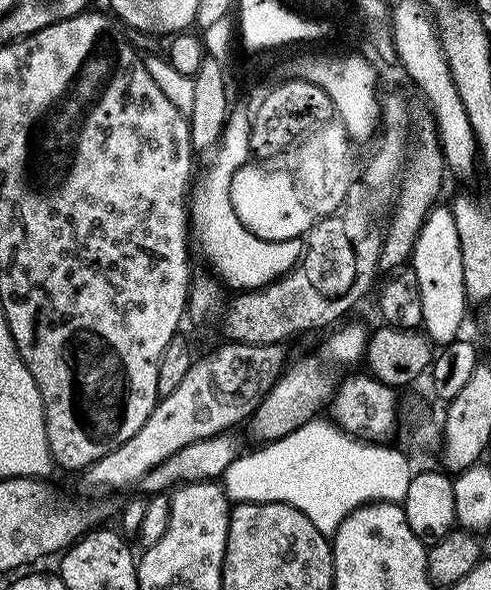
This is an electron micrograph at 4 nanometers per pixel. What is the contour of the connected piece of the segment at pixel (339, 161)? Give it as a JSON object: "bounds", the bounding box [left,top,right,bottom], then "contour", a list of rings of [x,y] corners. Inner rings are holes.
{"bounds":[228,119,359,241],"contour":[[[334,119],[315,127],[301,138],[289,143],[268,163],[248,161],[238,166],[232,173],[228,195],[231,207],[239,221],[257,238],[268,241],[291,241],[304,236],[306,221],[320,220],[322,217],[334,216],[345,204],[345,199],[352,191],[355,181],[359,179],[359,161],[355,159],[354,146],[346,135],[340,121]]]}

